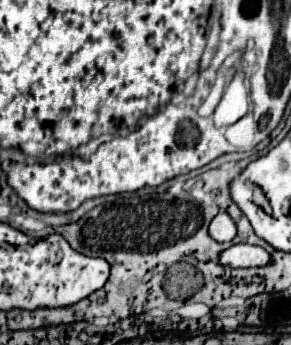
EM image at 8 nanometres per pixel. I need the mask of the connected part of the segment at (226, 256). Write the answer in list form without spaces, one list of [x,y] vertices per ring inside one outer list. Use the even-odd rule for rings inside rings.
[[[235,244],[221,252],[219,262],[223,266],[233,266],[233,268],[251,268],[251,266],[265,266],[271,264],[271,256],[261,248],[261,246],[251,246],[251,244]]]

